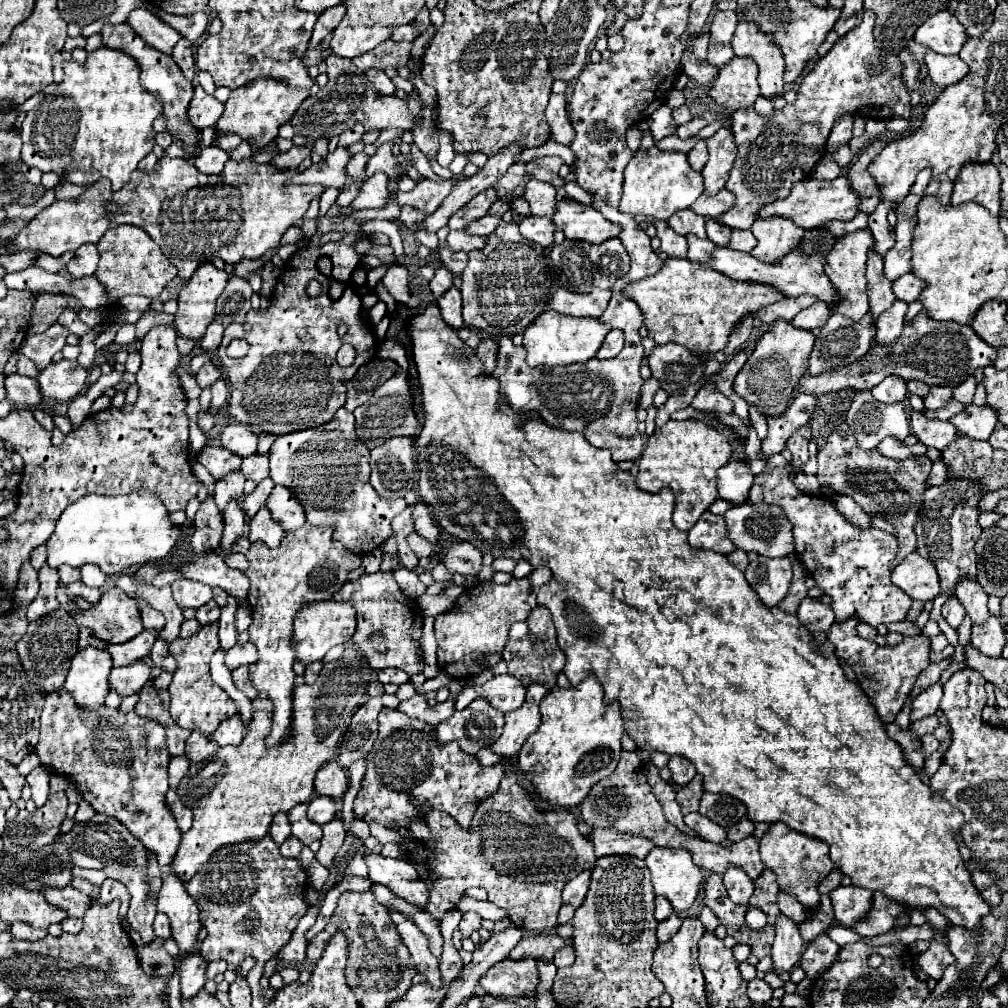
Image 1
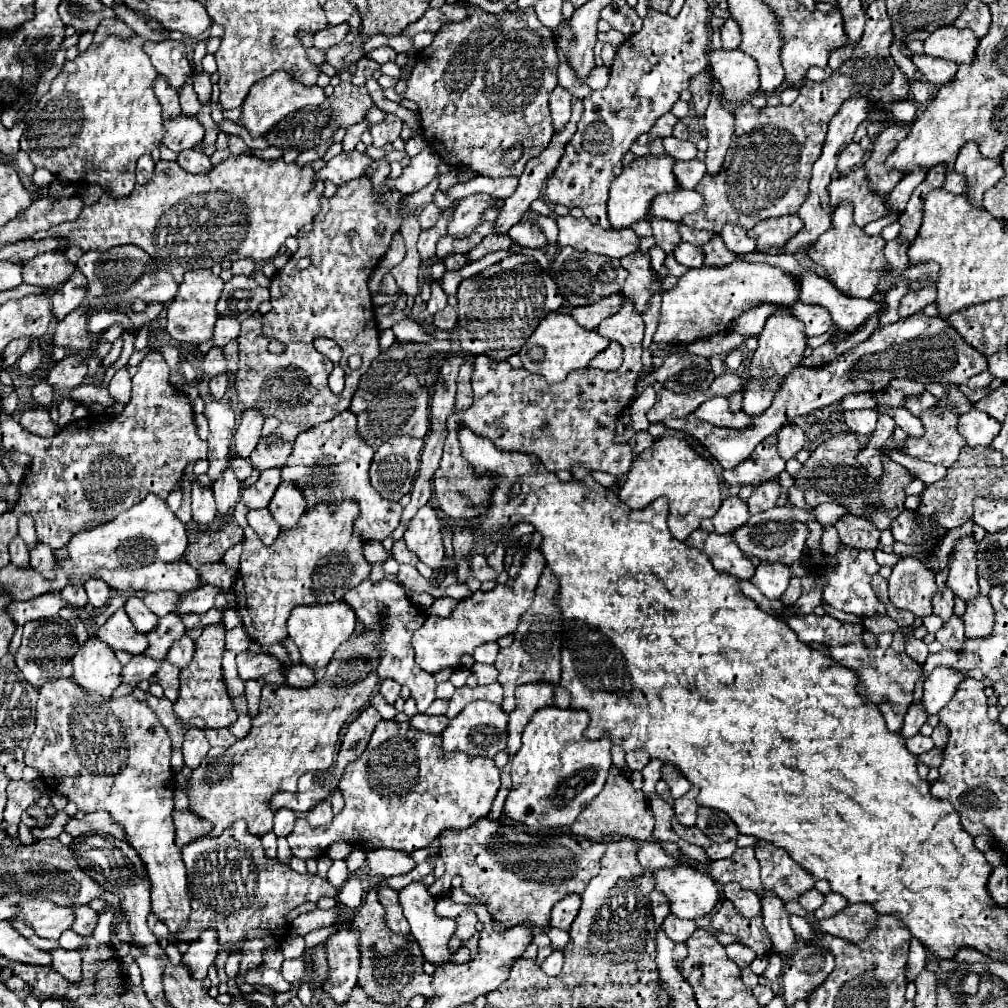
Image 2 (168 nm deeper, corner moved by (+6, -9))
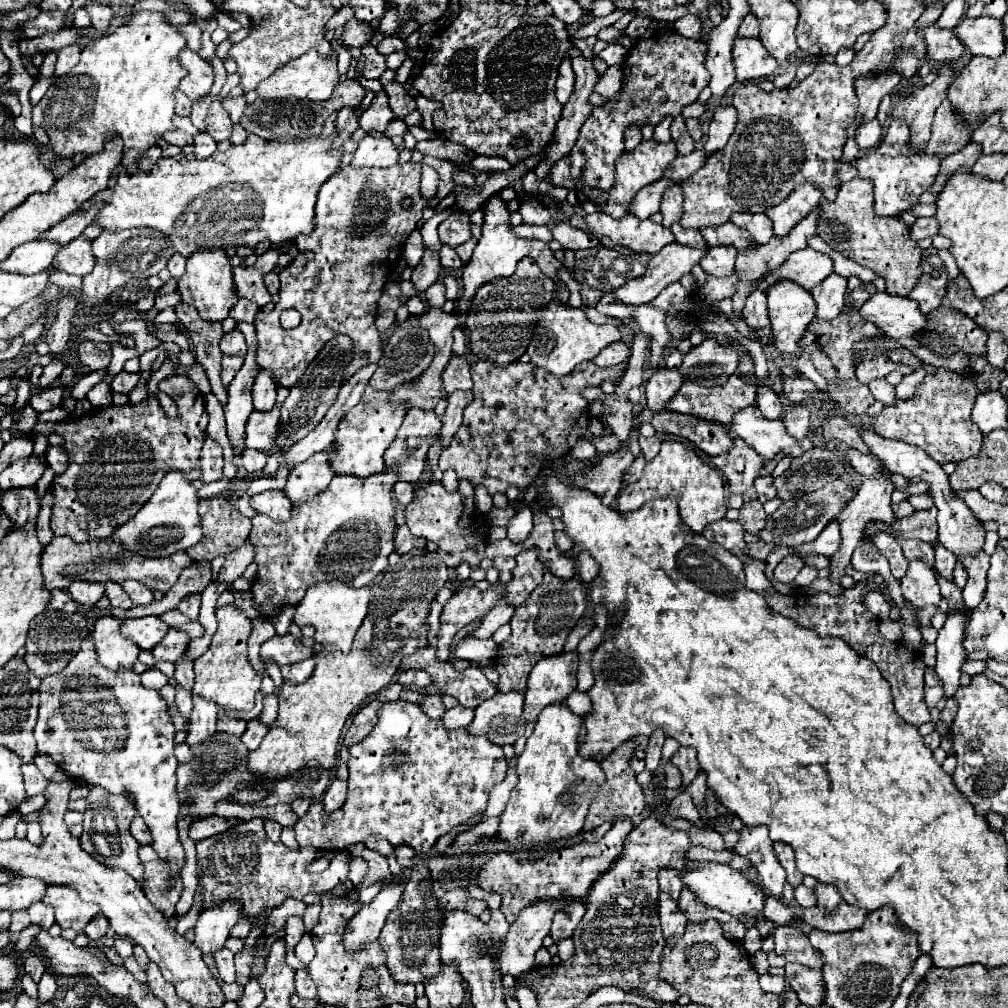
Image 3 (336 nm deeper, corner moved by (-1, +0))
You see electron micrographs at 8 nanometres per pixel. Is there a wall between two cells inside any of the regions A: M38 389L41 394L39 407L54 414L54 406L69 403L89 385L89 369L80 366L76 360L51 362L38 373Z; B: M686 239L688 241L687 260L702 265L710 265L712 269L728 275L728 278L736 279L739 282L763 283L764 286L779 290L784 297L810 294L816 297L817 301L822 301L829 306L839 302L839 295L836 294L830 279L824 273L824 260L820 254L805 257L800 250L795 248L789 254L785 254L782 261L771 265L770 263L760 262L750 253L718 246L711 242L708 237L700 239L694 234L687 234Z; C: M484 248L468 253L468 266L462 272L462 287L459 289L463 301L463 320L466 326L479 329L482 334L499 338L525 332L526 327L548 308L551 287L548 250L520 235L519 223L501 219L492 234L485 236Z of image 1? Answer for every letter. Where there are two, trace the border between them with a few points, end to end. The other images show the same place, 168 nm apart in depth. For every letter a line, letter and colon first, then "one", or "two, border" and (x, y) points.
A: one
B: one
C: one

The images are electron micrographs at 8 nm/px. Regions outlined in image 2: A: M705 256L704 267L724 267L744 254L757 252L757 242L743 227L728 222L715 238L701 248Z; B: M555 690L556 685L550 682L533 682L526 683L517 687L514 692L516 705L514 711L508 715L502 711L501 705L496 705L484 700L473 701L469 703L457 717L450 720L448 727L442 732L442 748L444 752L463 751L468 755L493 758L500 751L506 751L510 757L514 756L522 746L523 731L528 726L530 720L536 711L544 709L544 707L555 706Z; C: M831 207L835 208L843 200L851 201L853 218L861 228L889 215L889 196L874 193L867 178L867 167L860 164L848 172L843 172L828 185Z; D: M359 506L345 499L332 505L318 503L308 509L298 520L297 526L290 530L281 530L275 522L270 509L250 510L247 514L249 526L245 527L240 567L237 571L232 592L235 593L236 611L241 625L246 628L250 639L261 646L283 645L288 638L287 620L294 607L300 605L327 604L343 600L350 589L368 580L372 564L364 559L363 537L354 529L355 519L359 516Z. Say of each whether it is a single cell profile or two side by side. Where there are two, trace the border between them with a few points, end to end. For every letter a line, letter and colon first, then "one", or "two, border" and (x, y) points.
A: two, border (719, 233), (725, 246), (738, 257)
B: two, border (509, 715), (506, 728), (505, 750)
C: one
D: two, border (249, 525), (267, 545), (275, 539), (280, 529)

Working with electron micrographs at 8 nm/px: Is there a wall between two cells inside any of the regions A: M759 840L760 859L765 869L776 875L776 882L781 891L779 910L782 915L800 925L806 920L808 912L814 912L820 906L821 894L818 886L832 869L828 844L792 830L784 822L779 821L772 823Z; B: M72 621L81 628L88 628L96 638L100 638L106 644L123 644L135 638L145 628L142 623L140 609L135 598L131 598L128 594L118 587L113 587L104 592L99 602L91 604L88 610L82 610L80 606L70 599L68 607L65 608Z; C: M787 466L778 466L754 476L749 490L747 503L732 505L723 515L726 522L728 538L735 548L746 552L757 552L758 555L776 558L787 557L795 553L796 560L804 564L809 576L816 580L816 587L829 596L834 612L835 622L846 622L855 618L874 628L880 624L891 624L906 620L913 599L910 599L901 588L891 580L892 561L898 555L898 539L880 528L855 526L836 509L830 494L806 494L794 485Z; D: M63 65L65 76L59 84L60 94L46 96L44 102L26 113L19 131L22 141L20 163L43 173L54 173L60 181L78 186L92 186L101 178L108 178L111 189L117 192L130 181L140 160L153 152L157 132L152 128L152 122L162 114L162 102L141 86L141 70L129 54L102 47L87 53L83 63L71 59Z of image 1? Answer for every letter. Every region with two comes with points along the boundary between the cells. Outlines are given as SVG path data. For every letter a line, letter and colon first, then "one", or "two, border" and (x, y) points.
A: two, border (781, 891), (792, 895), (807, 912)
B: one
C: two, border (747, 503), (769, 503), (776, 505), (782, 511), (791, 526), (794, 552)
D: one

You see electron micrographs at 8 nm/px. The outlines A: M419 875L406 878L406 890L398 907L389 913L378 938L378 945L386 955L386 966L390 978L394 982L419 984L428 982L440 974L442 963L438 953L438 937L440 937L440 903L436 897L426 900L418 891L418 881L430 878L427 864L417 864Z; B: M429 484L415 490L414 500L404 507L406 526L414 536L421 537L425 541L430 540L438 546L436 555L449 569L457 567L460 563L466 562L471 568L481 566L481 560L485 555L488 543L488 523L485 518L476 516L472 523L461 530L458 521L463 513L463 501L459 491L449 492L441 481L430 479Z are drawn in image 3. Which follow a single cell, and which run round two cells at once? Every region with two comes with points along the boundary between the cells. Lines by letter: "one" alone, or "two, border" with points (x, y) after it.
A: one
B: one

